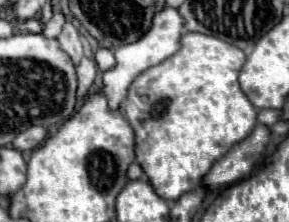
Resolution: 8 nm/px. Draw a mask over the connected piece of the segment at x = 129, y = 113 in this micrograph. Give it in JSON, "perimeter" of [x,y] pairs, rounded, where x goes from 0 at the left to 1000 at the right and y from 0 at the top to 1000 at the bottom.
{"perimeter":[[[640,144],[626,162],[626,216],[571,279],[502,315],[453,387],[433,459],[433,532],[467,595],[467,703],[474,739],[509,784],[529,856],[564,901],[612,901],[626,874],[682,856],[696,802],[723,775],[744,721],[758,721],[806,649],[862,613],[889,559],[889,495],[834,414],[820,342],[848,279],[848,243],[737,162]]]}

